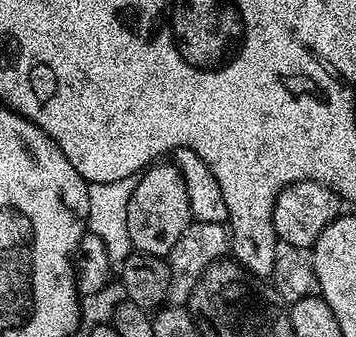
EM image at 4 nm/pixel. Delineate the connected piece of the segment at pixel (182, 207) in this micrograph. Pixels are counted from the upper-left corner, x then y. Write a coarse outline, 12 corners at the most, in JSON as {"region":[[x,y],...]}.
{"region":[[156,162],[129,197],[136,252],[170,256],[192,222],[174,162]]}

